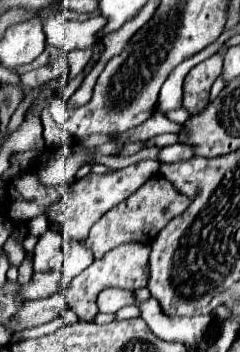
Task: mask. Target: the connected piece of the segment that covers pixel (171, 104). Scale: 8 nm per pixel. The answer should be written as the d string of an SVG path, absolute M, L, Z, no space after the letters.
M218 38L218 42L210 44L206 50L202 50L202 52L190 56L186 62L178 64L178 66L172 70L172 74L166 78L166 82L164 82L162 90L160 90L160 98L158 98L158 110L160 110L162 114L164 114L166 110L174 110L174 108L180 108L180 106L182 106L182 82L184 82L186 74L188 74L198 62L202 62L202 60L210 58L212 54L216 54L218 48L220 48L220 42L222 42L222 38Z

